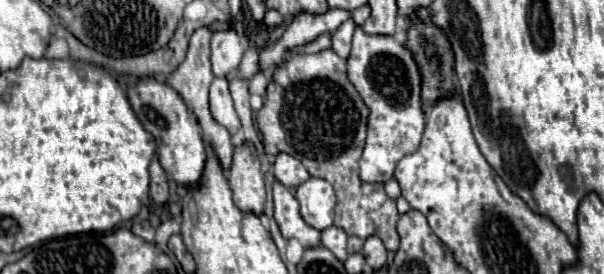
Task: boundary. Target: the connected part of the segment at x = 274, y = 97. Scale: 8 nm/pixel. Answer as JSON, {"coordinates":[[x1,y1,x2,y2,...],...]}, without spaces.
{"coordinates":[[322,50,318,54,292,54,288,56,272,74,272,80,266,90,266,102,262,110,256,114,258,128,262,132,262,144,266,154,286,152,298,158,304,168,314,178,324,178,334,186,338,206,334,226,342,228,348,236,360,236,366,240,368,236,378,236,386,250,396,252,400,238,396,232,396,222,400,218,396,210,396,202,386,196,382,184,364,184,358,178,358,156,362,156,364,140,366,140,366,122,368,122,368,106,362,102,360,94,352,86,346,76,346,60,340,60,334,50]]}

